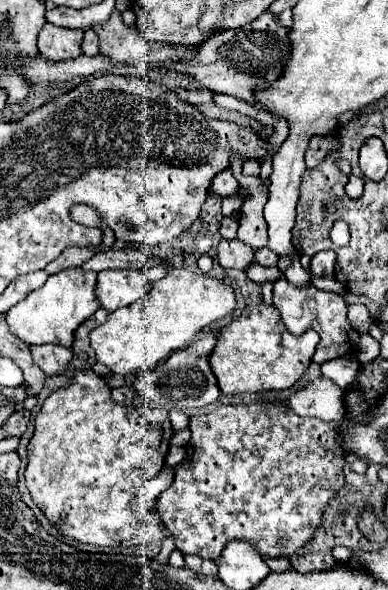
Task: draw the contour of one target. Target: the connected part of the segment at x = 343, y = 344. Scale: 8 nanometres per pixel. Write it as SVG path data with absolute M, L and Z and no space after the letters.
M281 277L279 281L275 281L275 287L273 287L273 307L279 311L283 325L287 327L289 333L303 335L307 329L315 329L319 333L321 341L313 355L315 363L321 365L321 363L337 359L337 357L355 355L359 333L351 327L351 323L347 319L347 307L345 307L345 301L341 295L329 293L329 291L319 291L313 285L307 289L297 289L285 277Z

